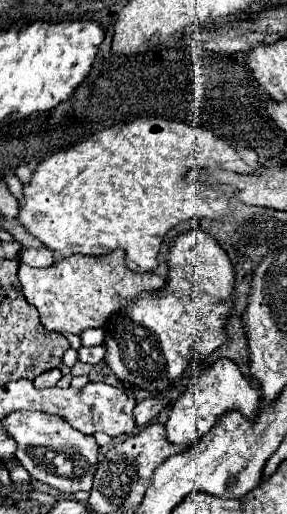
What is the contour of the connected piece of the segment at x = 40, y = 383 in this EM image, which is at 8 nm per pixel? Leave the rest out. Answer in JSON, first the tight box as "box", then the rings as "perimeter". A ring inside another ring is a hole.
{"box":[33,368,61,390],"perimeter":[[[55,368],[55,370],[47,370],[45,374],[39,374],[37,378],[33,378],[33,386],[37,386],[39,390],[41,388],[51,388],[57,384],[57,380],[61,378],[61,370]]]}

